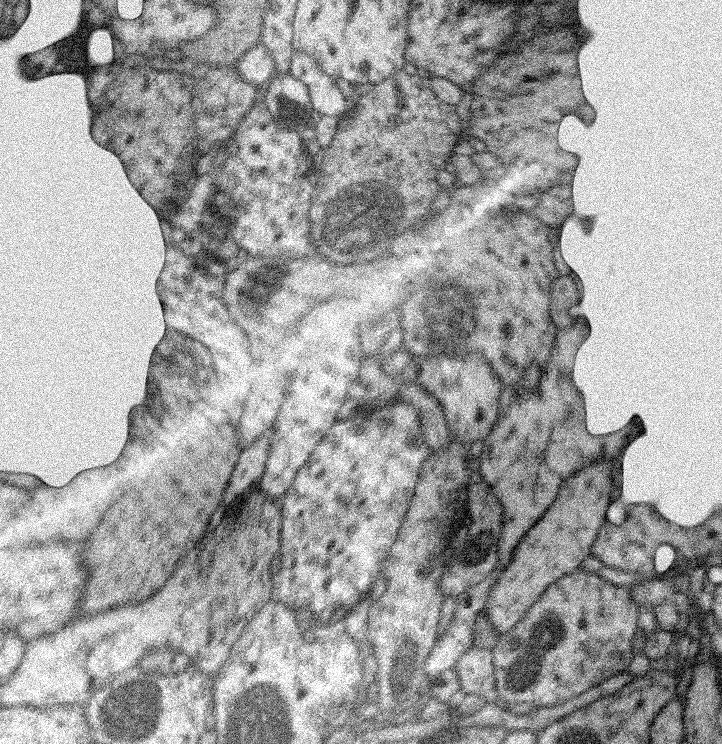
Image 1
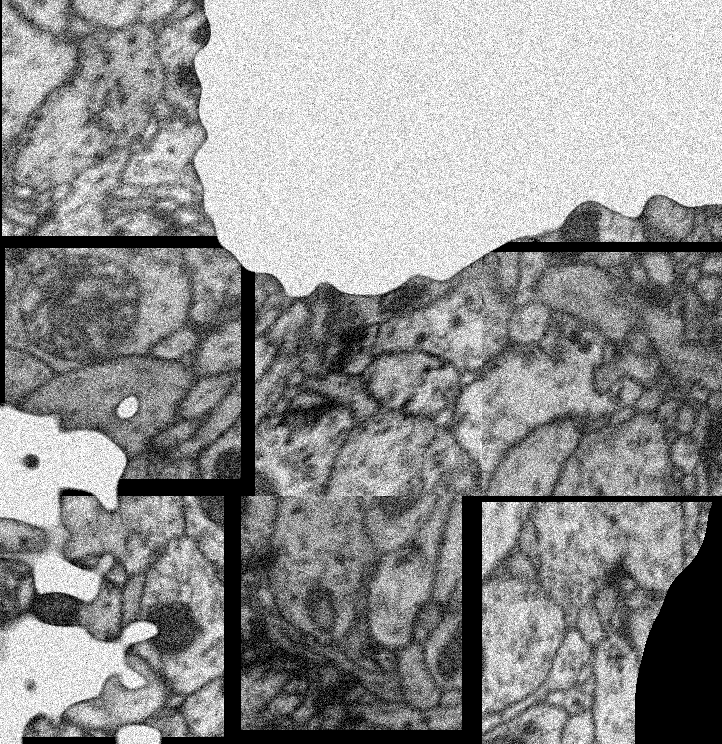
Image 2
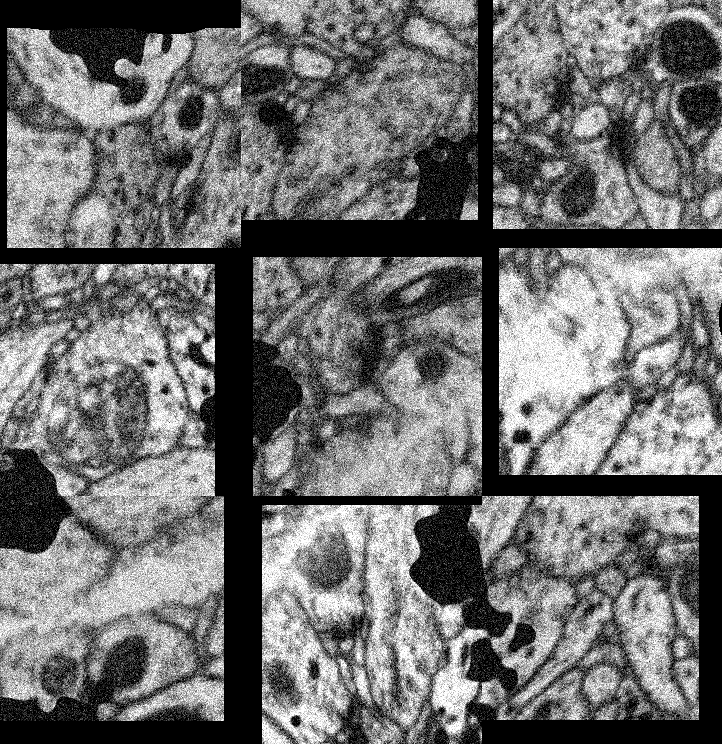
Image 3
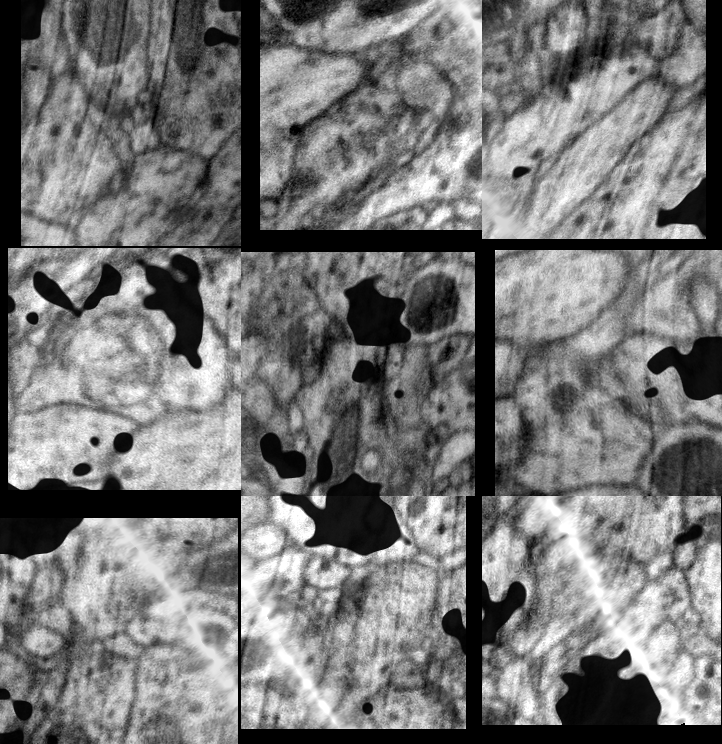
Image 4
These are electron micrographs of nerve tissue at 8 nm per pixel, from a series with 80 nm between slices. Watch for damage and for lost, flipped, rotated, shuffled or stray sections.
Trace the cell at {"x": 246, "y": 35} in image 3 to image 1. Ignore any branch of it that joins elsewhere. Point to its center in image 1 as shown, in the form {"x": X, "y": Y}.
{"x": 257, "y": 66}

